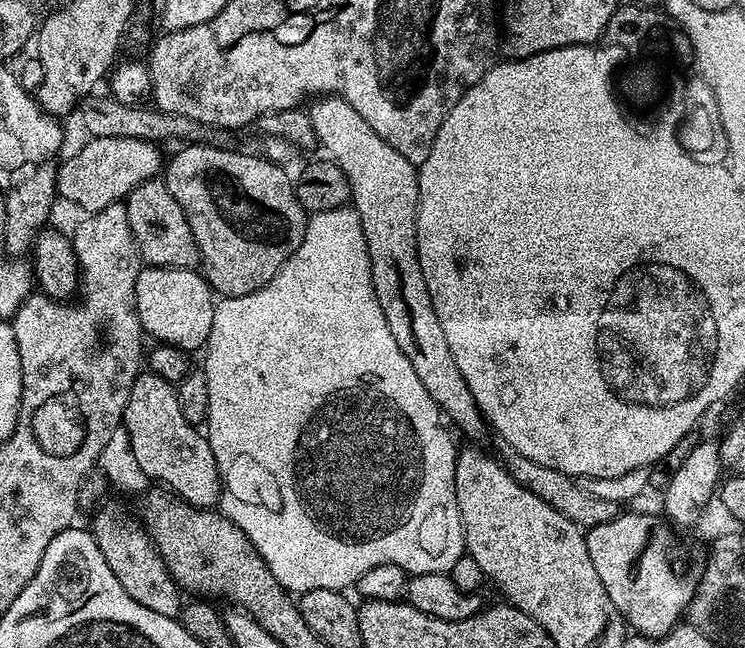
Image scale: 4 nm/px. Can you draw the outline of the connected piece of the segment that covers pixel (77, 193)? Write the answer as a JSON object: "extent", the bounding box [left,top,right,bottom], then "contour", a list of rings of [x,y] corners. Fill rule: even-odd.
{"extent":[56,137,161,213],"contour":[[[128,137],[89,139],[68,161],[59,165],[56,191],[72,204],[85,208],[85,213],[100,212],[106,206],[123,201],[142,182],[153,179],[161,171],[160,152],[150,140]]]}

